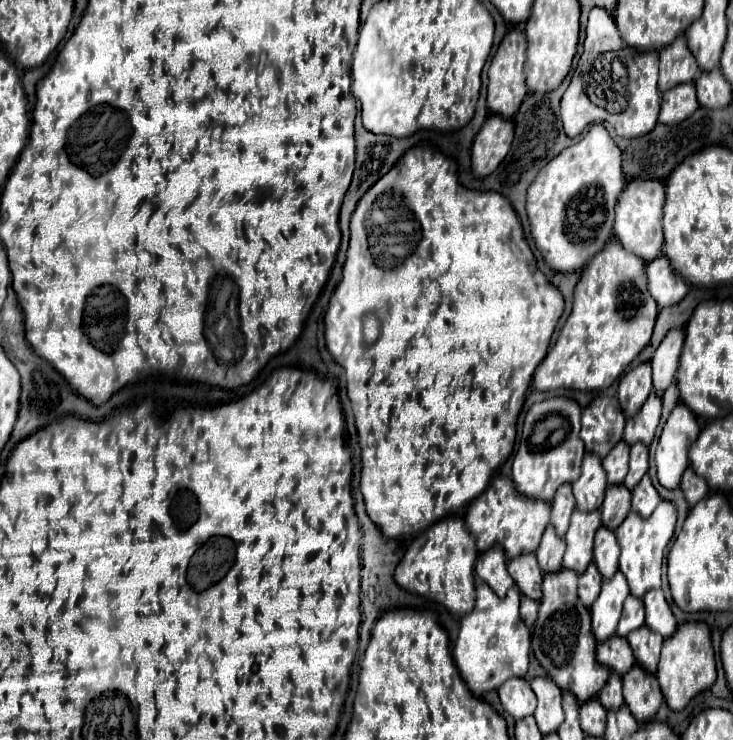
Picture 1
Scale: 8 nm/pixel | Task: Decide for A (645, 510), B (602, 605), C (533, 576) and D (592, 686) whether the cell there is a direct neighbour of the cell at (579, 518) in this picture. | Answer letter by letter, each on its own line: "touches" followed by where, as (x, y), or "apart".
A: apart
B: apart
C: apart
D: touches (571, 569)

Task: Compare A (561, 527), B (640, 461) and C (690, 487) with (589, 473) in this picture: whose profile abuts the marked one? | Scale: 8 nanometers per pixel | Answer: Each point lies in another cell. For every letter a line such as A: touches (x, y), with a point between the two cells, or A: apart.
A: touches (573, 496)
B: apart
C: apart

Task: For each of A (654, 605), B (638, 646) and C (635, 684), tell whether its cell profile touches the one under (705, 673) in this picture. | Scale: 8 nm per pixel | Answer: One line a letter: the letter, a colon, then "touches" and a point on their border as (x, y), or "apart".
A: touches (672, 634)
B: touches (659, 657)
C: touches (659, 688)

